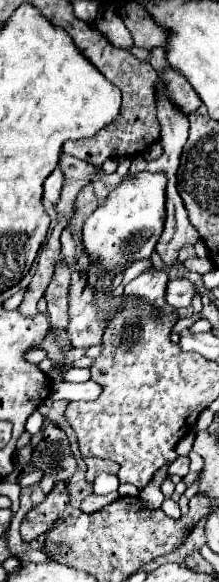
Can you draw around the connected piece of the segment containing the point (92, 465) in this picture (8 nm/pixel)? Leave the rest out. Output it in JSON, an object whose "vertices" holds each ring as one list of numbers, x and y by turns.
{"vertices":[[84,458,88,470,86,470,86,480,92,484,98,472,110,472,116,474,118,472,118,464,110,462,110,460,98,460,98,458]]}

